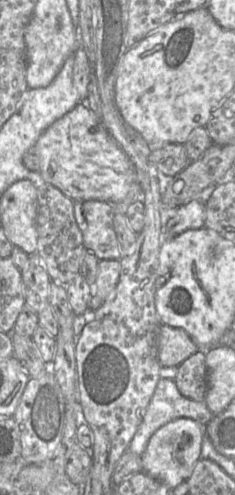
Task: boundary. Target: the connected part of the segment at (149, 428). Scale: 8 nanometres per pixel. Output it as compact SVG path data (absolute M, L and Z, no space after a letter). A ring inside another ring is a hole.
M160 378L151 400L127 450L141 455L152 434L164 424L178 417L187 417L206 425L213 414L204 400L183 396L173 379Z

